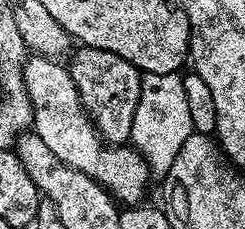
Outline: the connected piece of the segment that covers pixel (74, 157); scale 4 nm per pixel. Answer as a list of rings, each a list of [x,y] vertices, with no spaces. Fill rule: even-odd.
[[[31,56],[22,66],[24,85],[33,107],[32,129],[44,145],[65,164],[96,179],[117,202],[139,204],[150,182],[150,169],[138,151],[128,145],[105,147],[86,115],[79,99],[79,91],[72,81],[69,68],[55,58]]]

